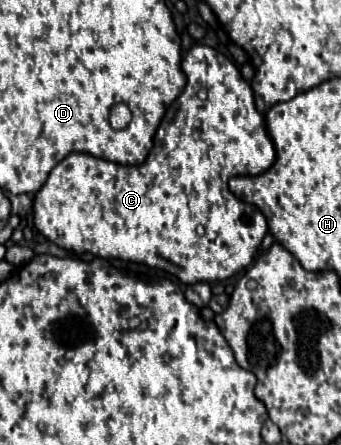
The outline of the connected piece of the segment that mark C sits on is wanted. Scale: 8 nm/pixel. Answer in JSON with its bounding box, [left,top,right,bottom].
[33,43,275,284]

